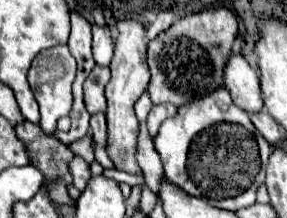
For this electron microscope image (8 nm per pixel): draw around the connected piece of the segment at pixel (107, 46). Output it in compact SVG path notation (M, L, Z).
M94 25L94 27L92 27L92 35L94 35L94 41L92 41L94 61L96 61L96 65L108 67L108 65L110 65L110 59L112 59L112 55L114 55L114 43L112 43L110 29L108 29L108 27L98 27L98 25Z

